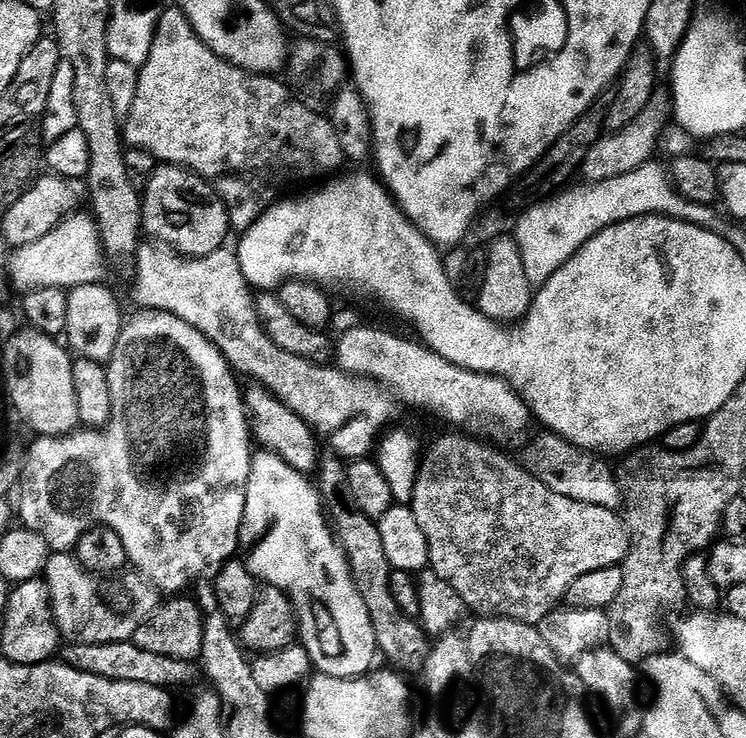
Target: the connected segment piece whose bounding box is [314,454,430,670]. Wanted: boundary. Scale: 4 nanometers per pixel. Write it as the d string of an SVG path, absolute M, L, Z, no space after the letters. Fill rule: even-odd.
M328 454L321 459L314 483L319 491L320 499L326 509L331 527L336 533L348 565L352 571L352 580L356 584L362 602L370 614L370 622L374 626L376 647L381 657L389 660L389 665L397 669L419 669L427 660L430 651L430 640L423 628L409 613L402 611L393 602L392 574L393 567L386 558L386 550L382 550L382 534L377 521L372 520L354 502L354 494L350 494L350 478L348 464L335 454ZM397 664L397 665L394 665Z

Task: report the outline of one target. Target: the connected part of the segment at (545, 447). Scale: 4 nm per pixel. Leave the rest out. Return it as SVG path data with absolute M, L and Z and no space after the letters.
M543 434L531 446L528 457L522 460L525 468L540 479L554 494L562 494L562 498L574 498L574 502L582 502L590 506L602 506L613 510L622 504L622 493L616 474L607 459L586 452L555 434Z

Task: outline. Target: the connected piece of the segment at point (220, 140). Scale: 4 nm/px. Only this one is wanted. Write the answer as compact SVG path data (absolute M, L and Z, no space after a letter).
M169 6L164 13L162 11L159 13L156 22L156 33L150 46L150 56L146 58L144 64L140 65L138 71L140 74L138 90L134 94L134 102L130 106L128 115L123 117L122 120L123 139L133 149L150 153L151 156L156 157L157 161L174 164L177 168L186 168L189 172L196 173L201 180L214 182L215 191L218 193L220 199L224 201L225 206L228 207L228 223L235 231L237 228L237 233L243 234L250 226L254 226L254 222L258 218L262 218L265 210L272 207L273 204L277 203L287 193L284 191L291 184L296 184L299 180L321 179L320 181L323 181L325 178L339 173L341 171L339 168L343 164L346 164L342 142L338 142L338 134L334 130L331 119L325 113L323 116L322 113L315 112L312 108L307 108L304 105L305 101L295 95L292 89L286 86L283 79L277 78L272 74L247 72L230 62L226 62L218 54L214 54L214 50L210 50L200 41L198 34L192 29L184 13L175 6Z

